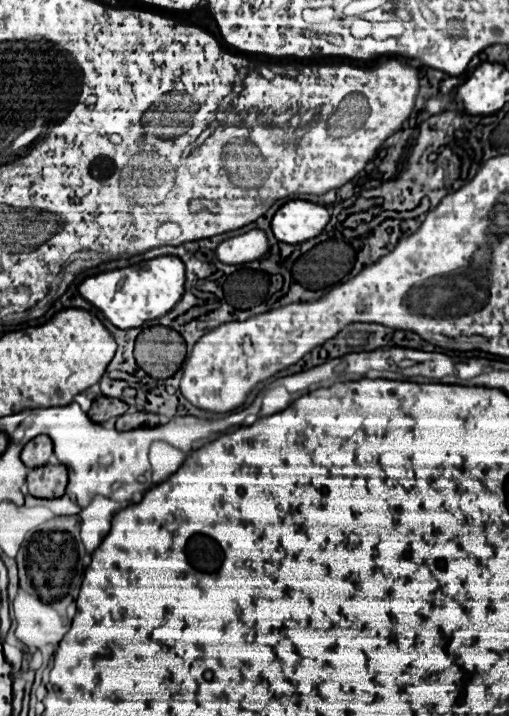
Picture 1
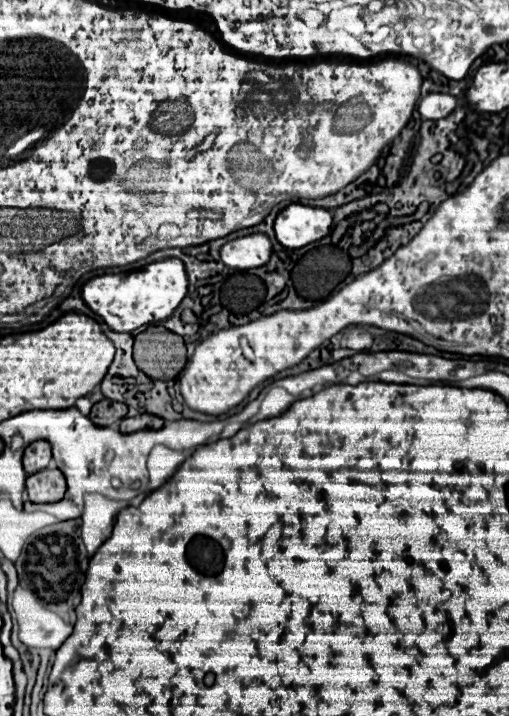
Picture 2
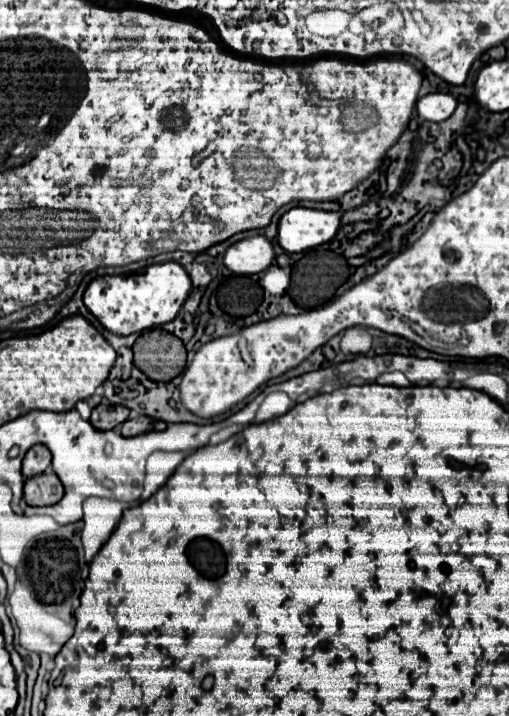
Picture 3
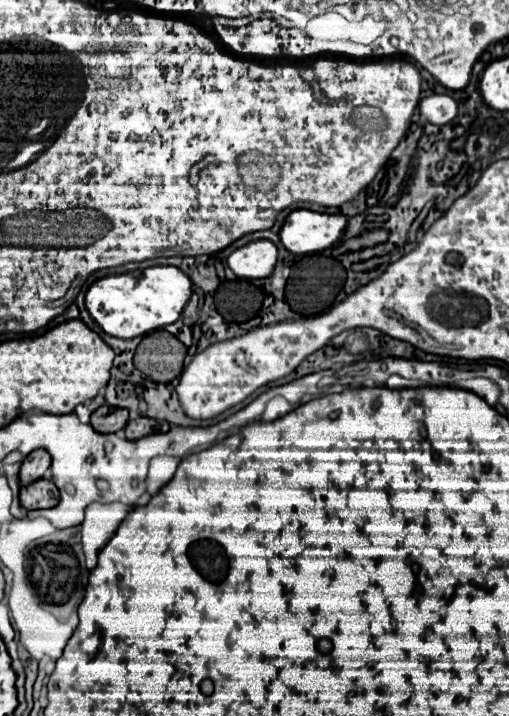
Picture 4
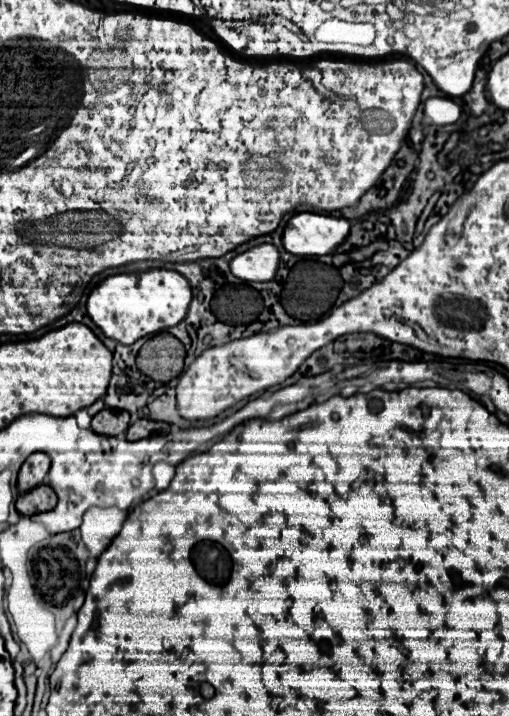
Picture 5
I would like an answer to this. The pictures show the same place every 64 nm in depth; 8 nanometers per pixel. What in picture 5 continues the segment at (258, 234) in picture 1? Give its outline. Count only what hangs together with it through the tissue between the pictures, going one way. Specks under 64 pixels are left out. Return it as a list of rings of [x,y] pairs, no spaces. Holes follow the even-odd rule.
[[[260,244],[234,256],[230,260],[230,270],[240,280],[272,280],[278,262],[278,248],[272,244]]]

